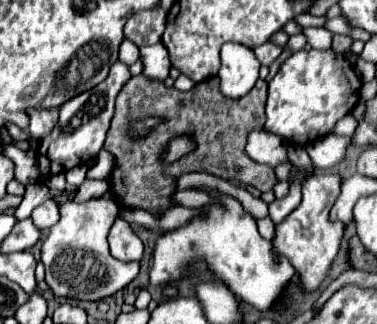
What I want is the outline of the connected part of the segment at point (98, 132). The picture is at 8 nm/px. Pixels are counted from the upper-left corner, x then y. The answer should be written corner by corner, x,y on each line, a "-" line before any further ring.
121,61
113,63
107,79
99,83
97,87
83,91
81,95
75,95
73,99
65,101
61,105
61,117
57,121
57,127
49,135
45,135
37,147
37,163
39,163
39,179
49,179
51,175
65,173
73,169
75,165
85,165
93,161
99,153
99,149
105,143
105,135
109,131
109,123
115,113
115,97
121,91
121,87
131,79
129,67

